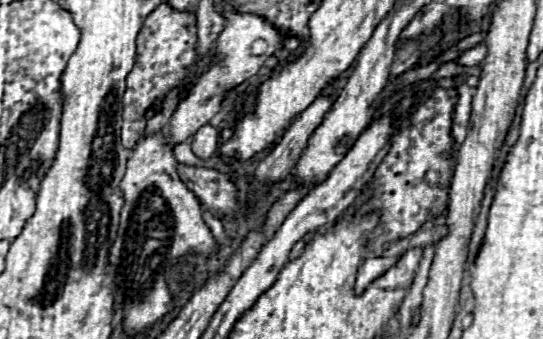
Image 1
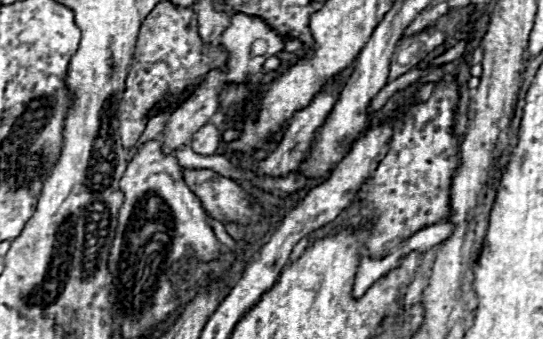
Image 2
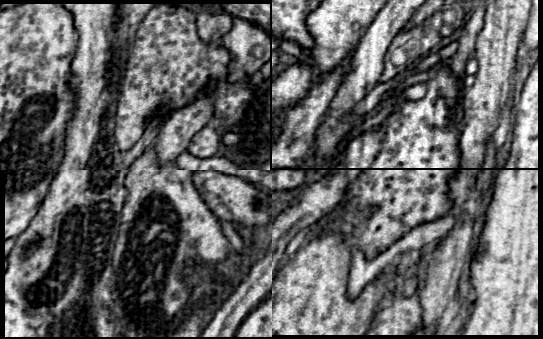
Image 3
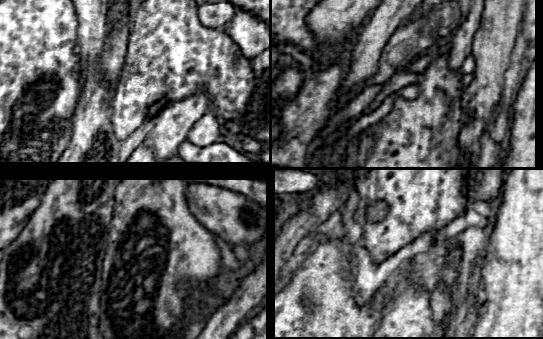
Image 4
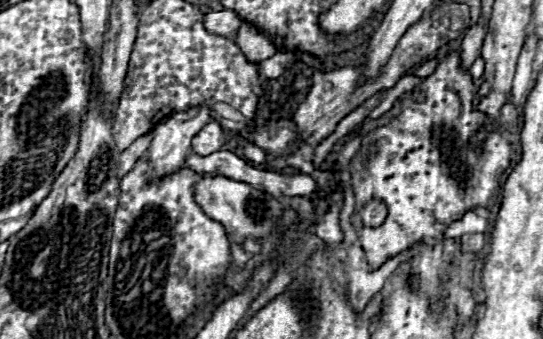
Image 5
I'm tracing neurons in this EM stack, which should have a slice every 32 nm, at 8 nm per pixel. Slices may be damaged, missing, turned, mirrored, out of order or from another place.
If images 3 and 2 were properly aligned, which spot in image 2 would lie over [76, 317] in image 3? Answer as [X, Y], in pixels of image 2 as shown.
[71, 319]

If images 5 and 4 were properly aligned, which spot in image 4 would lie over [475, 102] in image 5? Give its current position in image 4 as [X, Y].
[466, 99]

